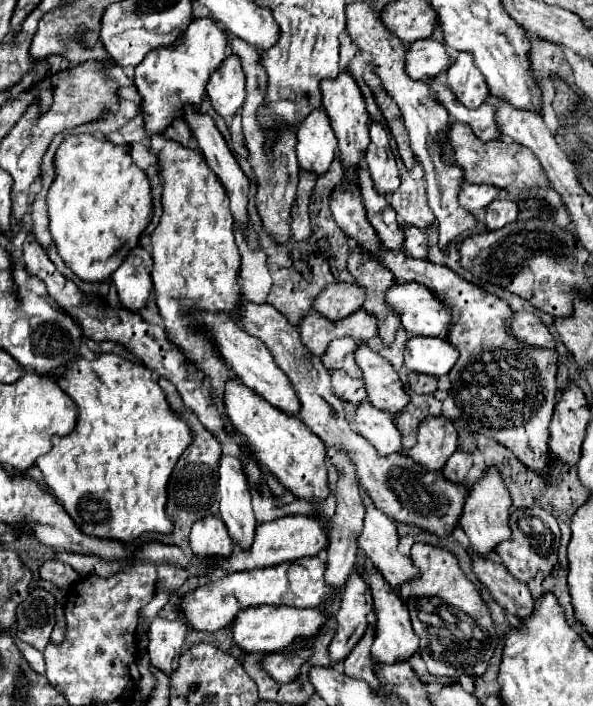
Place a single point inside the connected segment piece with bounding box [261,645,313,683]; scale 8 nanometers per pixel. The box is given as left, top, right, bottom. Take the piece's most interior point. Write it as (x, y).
(283, 668)

